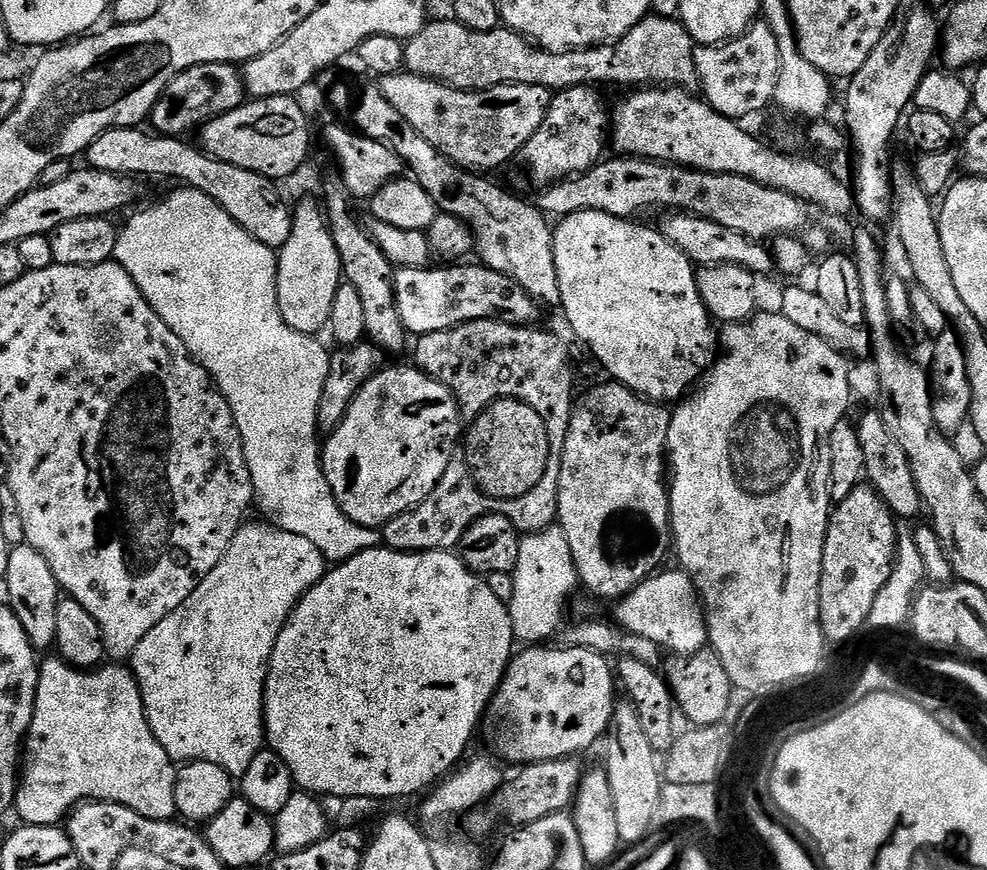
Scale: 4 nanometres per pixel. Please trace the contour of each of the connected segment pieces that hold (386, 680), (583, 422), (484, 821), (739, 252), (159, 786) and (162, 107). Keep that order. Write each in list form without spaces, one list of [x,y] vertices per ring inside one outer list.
[[[381,546],[374,550],[366,550],[362,554],[354,554],[354,558],[337,563],[325,571],[324,576],[312,589],[307,592],[300,601],[296,603],[296,609],[288,615],[288,621],[284,623],[284,629],[278,634],[272,660],[268,663],[268,677],[264,683],[264,731],[266,733],[266,744],[271,751],[276,752],[286,766],[290,766],[293,785],[297,789],[311,792],[317,797],[338,796],[345,798],[347,796],[371,796],[376,797],[381,802],[387,802],[391,796],[412,796],[415,792],[423,793],[431,789],[438,781],[441,781],[456,765],[461,763],[460,759],[464,751],[468,748],[468,743],[472,740],[472,735],[477,735],[478,725],[481,723],[484,715],[484,709],[492,701],[492,696],[496,688],[502,682],[504,672],[508,669],[508,662],[514,655],[514,637],[512,635],[512,617],[508,615],[508,605],[498,602],[490,590],[487,579],[481,578],[477,573],[468,569],[459,555],[447,552],[395,552],[394,549],[387,546]]]
[[[615,382],[596,384],[584,397],[577,399],[572,405],[572,417],[568,423],[568,433],[562,454],[562,466],[558,474],[558,494],[556,495],[556,518],[558,527],[566,534],[570,554],[576,567],[577,581],[592,596],[601,596],[604,600],[619,601],[621,596],[633,592],[642,581],[648,579],[661,567],[664,555],[670,552],[670,492],[666,487],[666,445],[668,443],[668,427],[672,421],[671,415],[663,412],[659,403],[646,400],[632,392],[626,386]]]
[[[577,757],[547,760],[521,767],[512,780],[507,779],[502,787],[491,797],[492,808],[473,811],[468,817],[467,833],[474,838],[486,835],[494,826],[498,817],[506,818],[514,826],[523,826],[536,822],[539,818],[548,817],[552,813],[565,811],[571,807],[575,794],[580,787],[586,768],[579,764]]]
[[[673,211],[665,216],[668,217],[658,224],[658,231],[670,243],[678,246],[678,250],[682,250],[682,254],[686,254],[693,265],[737,264],[757,274],[773,271],[771,251],[763,243],[738,234],[738,230],[726,230],[726,226],[718,226],[718,222],[710,222],[701,216],[692,215],[691,212]]]
[[[53,658],[53,660],[43,661],[40,664],[40,677],[38,678],[38,690],[36,691],[36,701],[34,702],[34,714],[32,715],[32,724],[28,728],[28,734],[24,741],[24,746],[22,749],[22,775],[18,780],[18,787],[16,790],[16,807],[14,809],[15,815],[20,815],[19,818],[23,823],[26,824],[55,824],[59,825],[61,821],[67,817],[68,813],[72,811],[73,808],[76,807],[77,804],[81,802],[87,802],[90,800],[102,800],[110,804],[121,804],[122,806],[126,806],[130,810],[134,810],[138,814],[142,814],[146,817],[147,820],[170,820],[173,819],[177,815],[176,811],[176,774],[178,771],[177,765],[174,761],[168,757],[166,754],[166,750],[162,750],[162,746],[158,742],[158,738],[154,738],[154,730],[150,730],[150,722],[146,718],[146,714],[144,713],[144,703],[142,702],[142,694],[140,693],[140,687],[138,686],[138,682],[136,681],[136,677],[132,675],[131,671],[127,667],[121,666],[116,662],[108,662],[103,666],[97,666],[91,670],[85,670],[83,668],[75,668],[73,664],[68,664],[65,660],[59,658]]]
[[[199,64],[182,70],[162,90],[158,102],[152,108],[150,124],[159,135],[187,137],[187,132],[195,133],[203,129],[214,118],[245,103],[244,78],[241,69],[234,64]]]

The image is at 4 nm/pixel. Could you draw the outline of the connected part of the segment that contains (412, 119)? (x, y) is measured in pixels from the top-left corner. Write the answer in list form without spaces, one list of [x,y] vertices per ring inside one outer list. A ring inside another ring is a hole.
[[[407,70],[379,77],[378,87],[386,102],[390,102],[430,146],[465,170],[500,168],[507,160],[515,156],[517,159],[534,130],[542,126],[542,118],[546,118],[553,97],[553,93],[542,86],[525,84],[503,84],[485,92],[464,92]]]

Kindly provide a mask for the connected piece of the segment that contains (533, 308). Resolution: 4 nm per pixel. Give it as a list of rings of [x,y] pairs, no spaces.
[[[468,262],[457,263],[460,264],[457,268],[429,266],[427,268],[395,269],[392,285],[396,295],[398,314],[402,314],[402,322],[411,335],[421,336],[426,333],[441,332],[444,329],[456,328],[460,324],[468,324],[472,320],[501,320],[507,324],[522,326],[532,326],[539,321],[536,319],[542,312],[541,305],[532,300],[530,294],[526,294],[526,290],[522,290],[510,278],[485,268],[479,262],[464,263]]]

